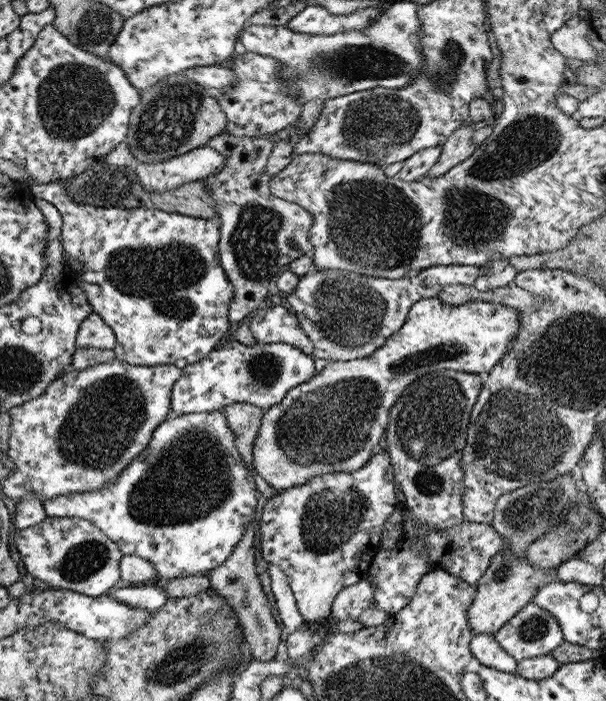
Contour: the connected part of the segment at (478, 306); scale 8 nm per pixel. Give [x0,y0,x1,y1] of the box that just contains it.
[253,297,520,492]

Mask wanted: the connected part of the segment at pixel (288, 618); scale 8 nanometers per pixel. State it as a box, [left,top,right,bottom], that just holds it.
[268,562,304,635]

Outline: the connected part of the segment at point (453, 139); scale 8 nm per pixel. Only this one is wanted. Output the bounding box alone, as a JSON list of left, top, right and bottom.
[428,121,477,178]

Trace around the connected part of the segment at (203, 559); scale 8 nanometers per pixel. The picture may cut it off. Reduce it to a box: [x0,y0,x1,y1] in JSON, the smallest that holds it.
[42,409,258,580]

